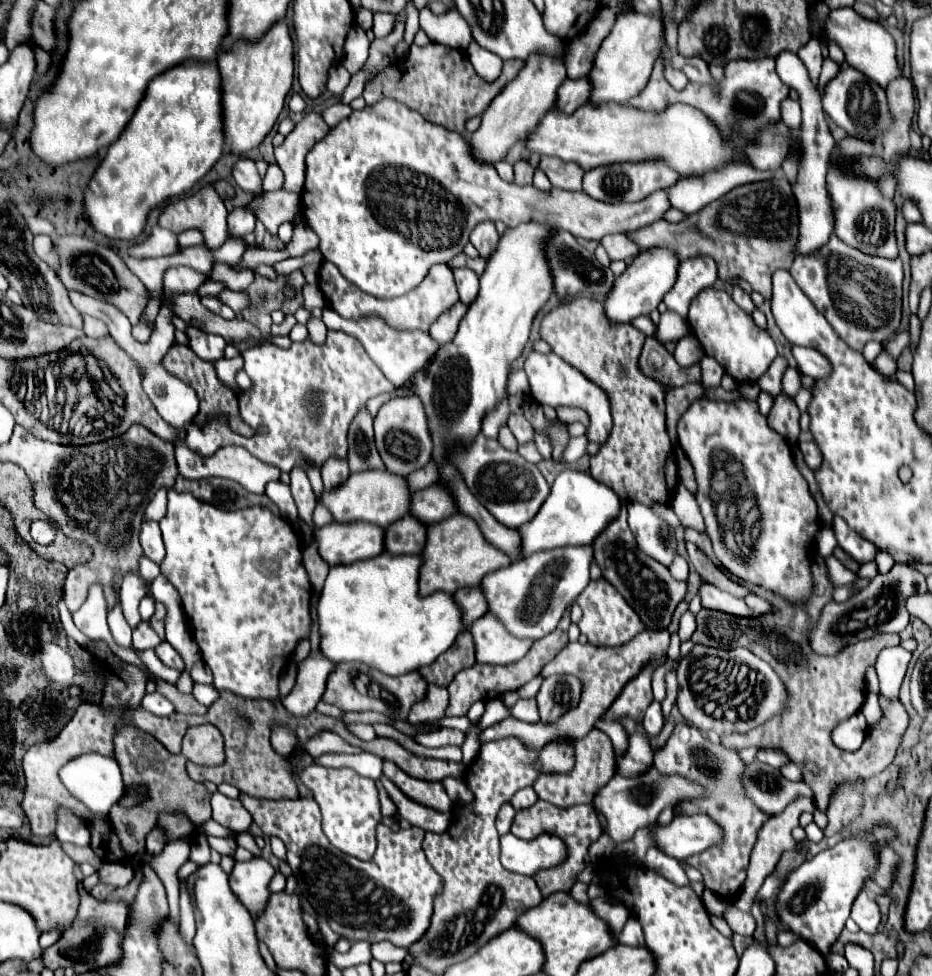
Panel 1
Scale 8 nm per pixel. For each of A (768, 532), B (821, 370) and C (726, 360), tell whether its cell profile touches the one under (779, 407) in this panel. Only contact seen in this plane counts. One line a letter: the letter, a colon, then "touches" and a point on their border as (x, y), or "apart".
A: touches (776, 432)
B: apart
C: apart

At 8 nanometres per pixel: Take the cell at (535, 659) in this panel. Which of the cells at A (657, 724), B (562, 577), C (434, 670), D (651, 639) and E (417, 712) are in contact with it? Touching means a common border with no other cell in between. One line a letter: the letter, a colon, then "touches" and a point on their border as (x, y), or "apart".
A: apart
B: touches (554, 628)
C: touches (458, 672)
D: touches (553, 657)
E: touches (448, 701)

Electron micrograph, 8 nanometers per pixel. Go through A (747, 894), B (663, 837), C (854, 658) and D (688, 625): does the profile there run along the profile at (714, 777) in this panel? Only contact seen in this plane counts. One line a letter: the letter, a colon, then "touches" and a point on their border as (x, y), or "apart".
A: touches (749, 859)
B: touches (713, 845)
C: touches (729, 747)
D: apart

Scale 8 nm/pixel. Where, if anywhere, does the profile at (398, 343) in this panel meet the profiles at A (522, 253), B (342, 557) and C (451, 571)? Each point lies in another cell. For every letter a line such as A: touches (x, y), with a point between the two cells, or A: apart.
A: touches (426, 364)
B: apart
C: apart

